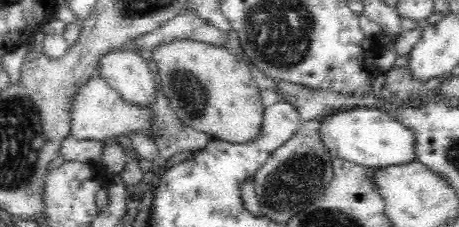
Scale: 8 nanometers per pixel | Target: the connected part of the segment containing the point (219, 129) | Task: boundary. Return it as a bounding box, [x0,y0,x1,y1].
[151,40,265,144]

